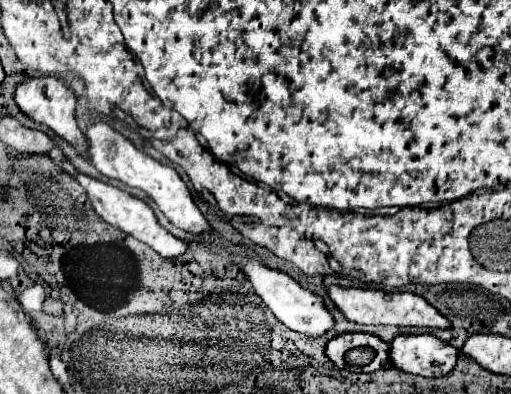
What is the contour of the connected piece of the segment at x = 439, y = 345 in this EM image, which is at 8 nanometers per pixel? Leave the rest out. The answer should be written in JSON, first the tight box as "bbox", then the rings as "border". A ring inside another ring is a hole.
{"bbox":[391,335,459,377],"border":[[[399,335],[391,343],[393,365],[421,377],[443,377],[453,371],[459,351],[435,335]]]}

